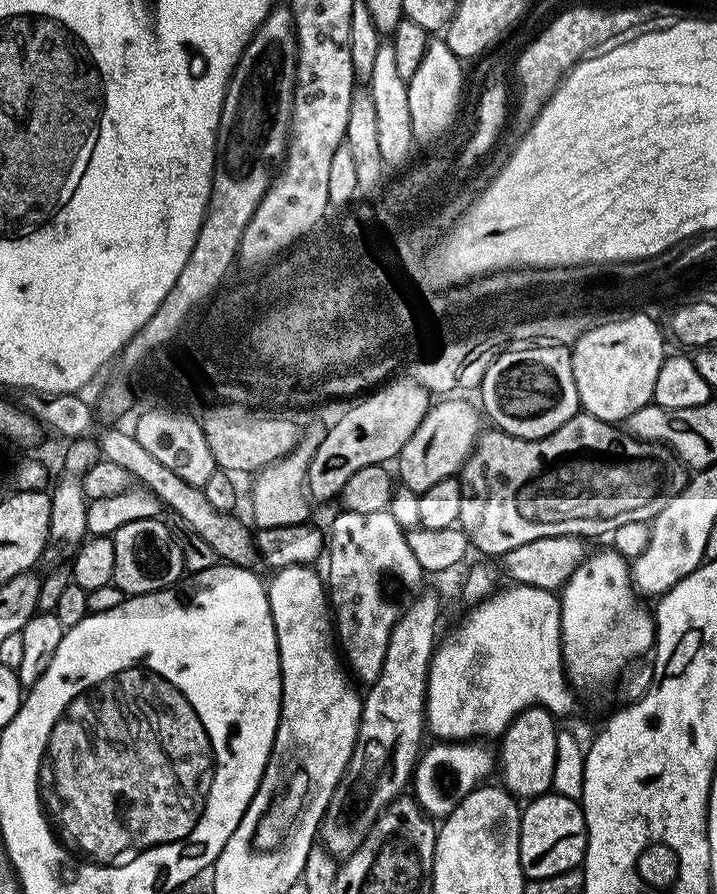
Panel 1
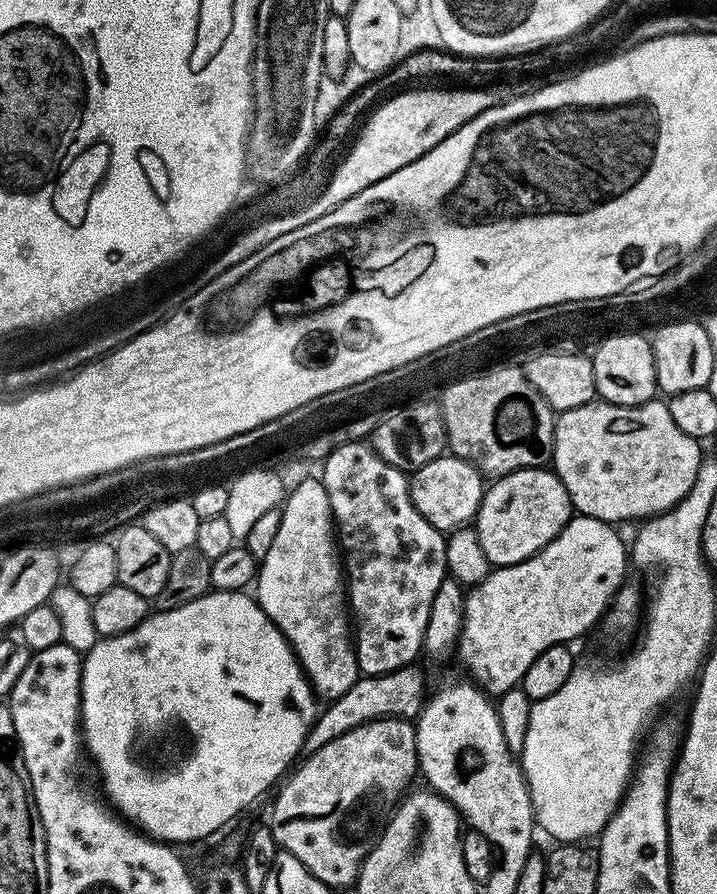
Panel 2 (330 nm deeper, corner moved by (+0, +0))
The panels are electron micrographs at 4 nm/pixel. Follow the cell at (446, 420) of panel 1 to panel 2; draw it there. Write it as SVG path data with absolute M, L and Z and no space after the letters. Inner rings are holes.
M514 364L501 365L497 369L448 384L438 403L451 455L475 464L481 475L495 480L518 469L545 467L551 461L556 416L545 399L534 390L521 367Z

